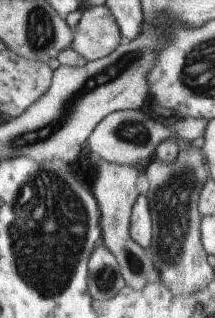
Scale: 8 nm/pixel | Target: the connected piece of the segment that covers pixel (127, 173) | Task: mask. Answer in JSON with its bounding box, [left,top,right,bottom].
[91,153,160,290]

